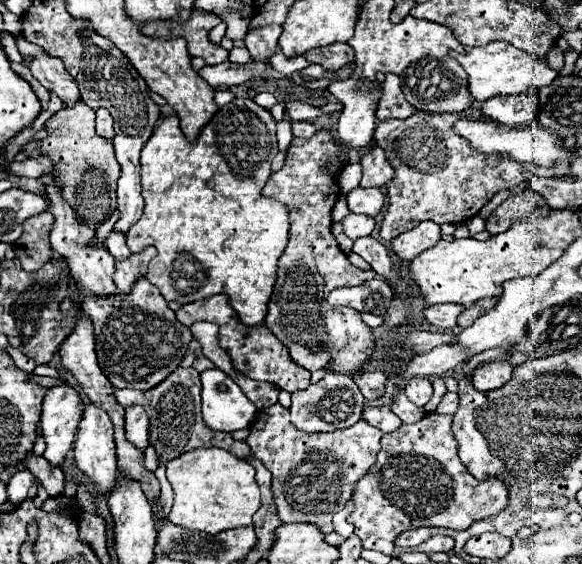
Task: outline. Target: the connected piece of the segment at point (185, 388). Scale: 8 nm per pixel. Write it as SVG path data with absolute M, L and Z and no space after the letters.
M177 367L175 373L171 373L155 389L149 389L149 391L119 389L119 391L115 391L115 397L123 407L141 405L147 411L147 417L151 421L149 423L149 441L155 447L159 465L171 461L173 457L179 457L179 453L187 453L189 449L201 449L201 447L221 447L239 459L247 459L247 455L251 453L251 449L245 441L235 441L229 433L211 431L203 423L203 417L201 417L201 381L199 381L199 373L193 367L189 367L189 369Z

